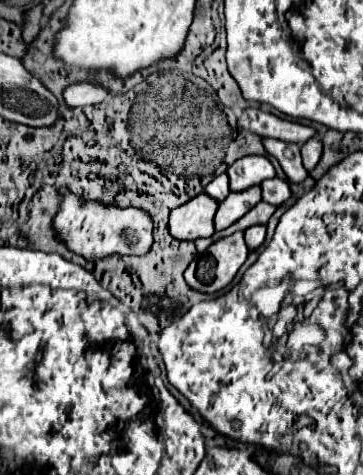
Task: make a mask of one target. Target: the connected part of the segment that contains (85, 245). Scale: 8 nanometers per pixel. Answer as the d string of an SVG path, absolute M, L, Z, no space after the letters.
M69 190L63 192L63 202L53 218L53 226L61 242L67 244L69 250L81 254L85 260L95 262L99 258L111 254L147 254L153 244L153 224L147 212L137 208L117 208L117 206L101 206L97 202L83 202L79 196L71 194Z

